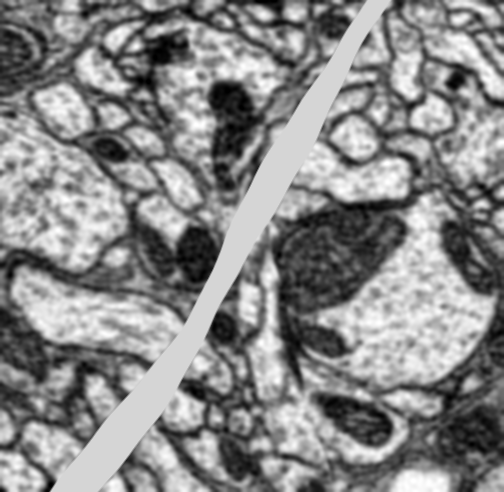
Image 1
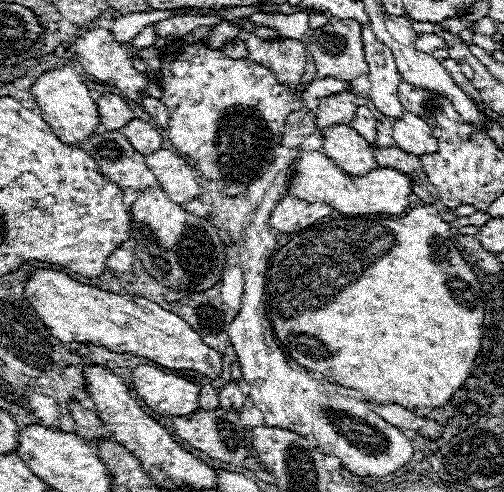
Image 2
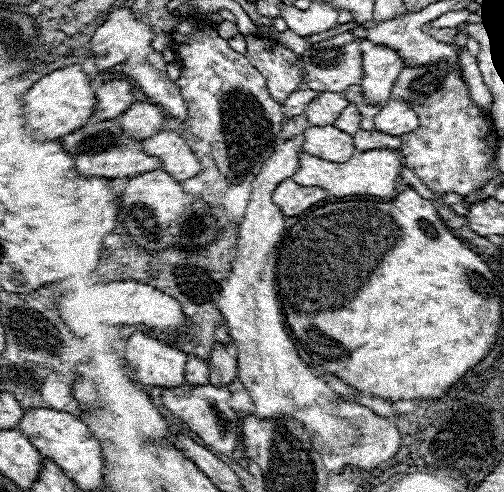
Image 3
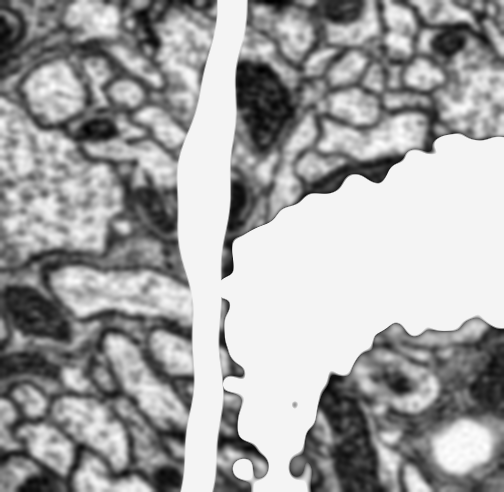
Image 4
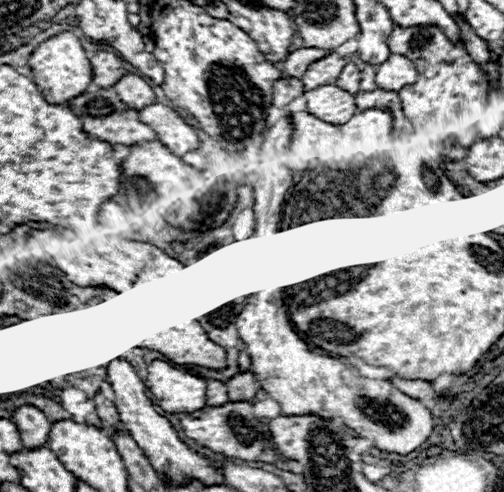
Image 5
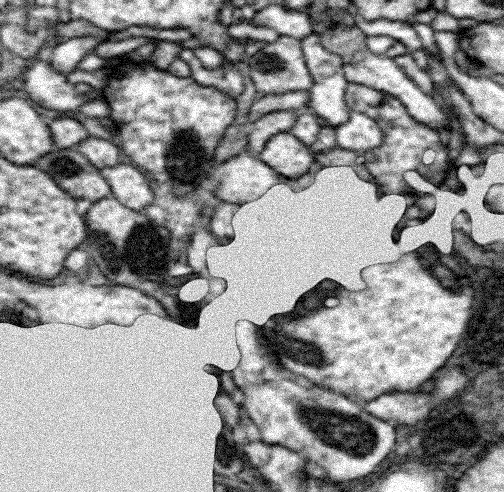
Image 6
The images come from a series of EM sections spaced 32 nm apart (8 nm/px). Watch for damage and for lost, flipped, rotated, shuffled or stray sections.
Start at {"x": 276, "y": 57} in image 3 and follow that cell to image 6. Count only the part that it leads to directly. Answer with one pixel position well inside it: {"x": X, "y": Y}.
{"x": 229, "y": 80}

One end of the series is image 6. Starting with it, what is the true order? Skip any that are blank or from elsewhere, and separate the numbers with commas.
6, 1, 2, 5, 4, 3

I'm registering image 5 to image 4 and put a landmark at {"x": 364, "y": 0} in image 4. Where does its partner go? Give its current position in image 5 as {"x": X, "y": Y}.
{"x": 343, "y": 2}

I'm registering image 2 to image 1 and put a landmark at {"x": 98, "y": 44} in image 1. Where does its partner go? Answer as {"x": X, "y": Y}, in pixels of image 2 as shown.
{"x": 105, "y": 31}

